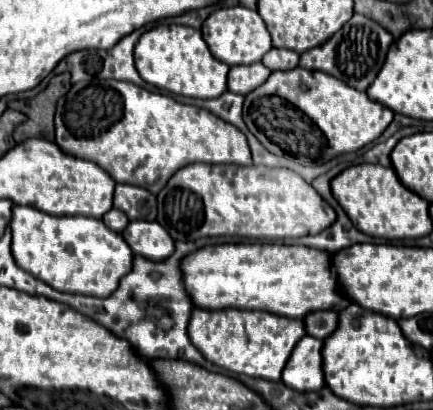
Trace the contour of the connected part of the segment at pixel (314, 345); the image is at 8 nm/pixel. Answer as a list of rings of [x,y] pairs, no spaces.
[[[313,336],[299,340],[283,368],[281,382],[299,392],[321,390],[325,386],[321,374],[321,340]]]

